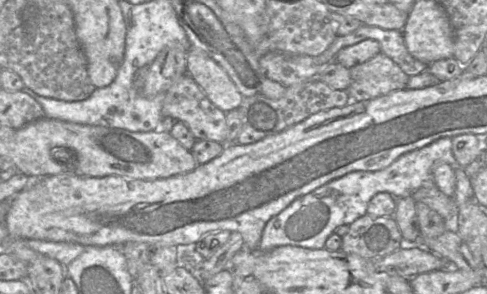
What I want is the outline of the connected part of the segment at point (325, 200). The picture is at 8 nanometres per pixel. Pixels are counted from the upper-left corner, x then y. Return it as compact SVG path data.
M443 137L420 149L401 155L387 168L379 171L353 171L295 199L265 225L258 249L262 252L275 247L292 245L308 249L323 249L327 238L341 225L350 225L367 214L370 200L377 193L387 192L395 198L411 195L424 185L433 183L435 162L462 168L452 153L452 138Z

